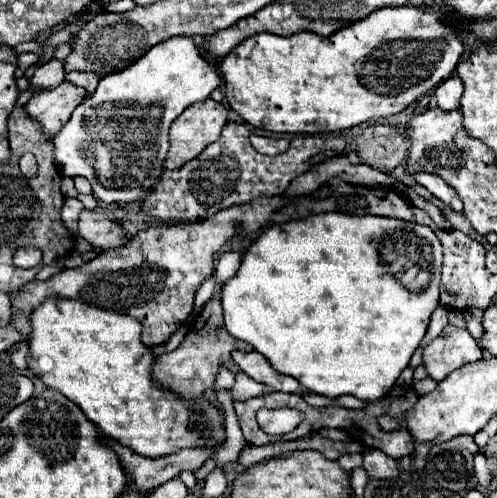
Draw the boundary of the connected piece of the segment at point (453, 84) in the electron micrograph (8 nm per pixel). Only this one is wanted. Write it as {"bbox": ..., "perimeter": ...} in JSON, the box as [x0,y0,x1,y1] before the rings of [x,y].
{"bbox":[435,73,463,111],"perimeter":[[[453,73],[449,79],[445,79],[437,89],[435,97],[443,111],[453,111],[459,107],[459,99],[463,95],[463,81],[457,73]]]}

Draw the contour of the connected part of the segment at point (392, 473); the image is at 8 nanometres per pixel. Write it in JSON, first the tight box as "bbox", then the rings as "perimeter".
{"bbox":[363,449,399,479],"perimeter":[[[367,449],[363,453],[363,469],[373,479],[395,479],[399,475],[399,463],[379,449]]]}

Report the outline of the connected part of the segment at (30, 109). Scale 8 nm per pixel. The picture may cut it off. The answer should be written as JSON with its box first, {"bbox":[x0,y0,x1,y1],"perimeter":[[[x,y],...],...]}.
{"bbox":[25,83,81,139],"perimeter":[[[61,83],[53,91],[33,95],[25,105],[25,113],[29,119],[41,125],[41,133],[49,139],[69,121],[71,113],[79,103],[81,103],[81,87]]]}

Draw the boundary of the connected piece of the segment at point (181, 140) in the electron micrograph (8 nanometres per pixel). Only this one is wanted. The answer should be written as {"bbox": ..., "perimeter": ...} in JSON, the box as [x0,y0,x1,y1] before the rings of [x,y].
{"bbox":[163,99,227,169],"perimeter":[[[205,99],[201,103],[195,103],[193,107],[187,107],[171,125],[169,153],[167,153],[167,159],[163,163],[165,169],[179,169],[183,163],[195,159],[197,153],[201,153],[207,145],[211,145],[213,141],[219,139],[225,123],[227,123],[227,109],[213,99]]]}

